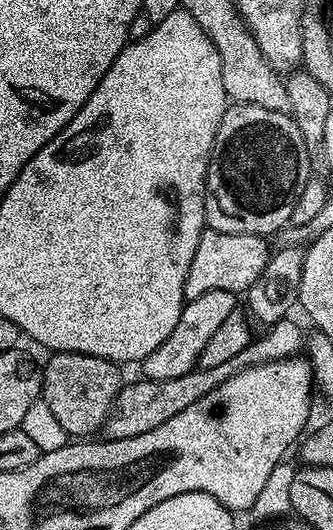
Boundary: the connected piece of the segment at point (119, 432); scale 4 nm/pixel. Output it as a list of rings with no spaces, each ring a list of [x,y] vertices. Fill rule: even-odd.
[[[285,319],[274,323],[265,337],[257,336],[250,345],[242,350],[229,362],[221,363],[218,367],[191,369],[186,375],[178,375],[178,379],[162,379],[161,381],[149,381],[139,379],[133,385],[125,384],[116,396],[116,402],[112,404],[112,411],[108,420],[104,423],[103,432],[113,441],[118,439],[130,439],[134,435],[146,435],[146,431],[154,431],[166,419],[178,415],[178,411],[186,411],[190,403],[198,403],[210,391],[214,391],[226,379],[230,379],[238,371],[242,371],[248,365],[259,365],[266,361],[277,361],[283,357],[295,357],[305,348],[305,330],[299,329],[292,319]]]

